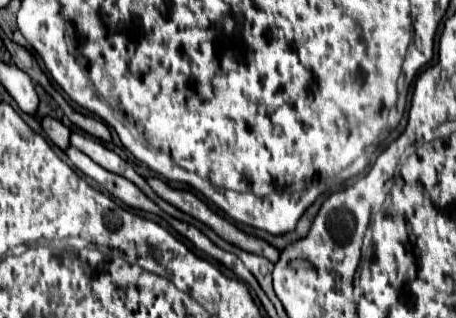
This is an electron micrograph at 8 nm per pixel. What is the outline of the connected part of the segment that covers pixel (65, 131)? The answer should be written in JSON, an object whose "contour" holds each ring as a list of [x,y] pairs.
{"contour":[[[44,117],[42,119],[42,127],[46,131],[46,135],[60,147],[60,149],[68,149],[70,147],[70,129],[58,121],[58,119],[52,119],[52,117]]]}

